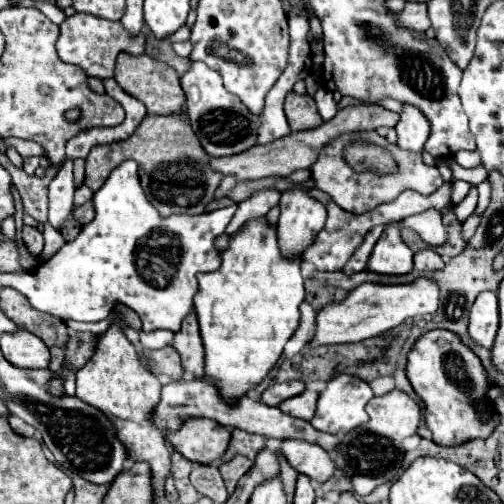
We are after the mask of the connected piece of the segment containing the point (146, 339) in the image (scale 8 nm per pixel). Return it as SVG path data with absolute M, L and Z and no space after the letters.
M156 329L156 331L140 331L140 343L146 349L162 349L168 347L172 341L174 333L166 329Z

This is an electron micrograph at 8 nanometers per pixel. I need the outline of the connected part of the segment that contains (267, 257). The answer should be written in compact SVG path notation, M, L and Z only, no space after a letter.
M254 219L240 227L230 239L230 247L222 251L222 265L212 273L198 277L200 287L194 295L194 307L200 323L200 335L204 343L204 377L212 379L218 395L224 403L234 405L250 389L258 387L270 369L278 363L286 341L300 325L298 305L304 301L304 279L300 275L300 261L284 259L276 241L276 227L270 227L266 219Z

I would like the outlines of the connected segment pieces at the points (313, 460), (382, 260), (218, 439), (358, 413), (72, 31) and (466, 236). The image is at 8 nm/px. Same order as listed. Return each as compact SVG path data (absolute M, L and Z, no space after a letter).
M286 439L282 441L280 453L298 473L310 477L316 483L328 481L336 469L330 455L316 443L308 443L302 439Z
M390 223L374 245L366 269L380 275L406 275L414 269L412 255L400 237L400 223Z
M188 417L178 431L170 431L166 441L188 461L210 465L228 447L230 431L212 419Z
M336 375L334 379L328 381L328 387L318 395L318 407L316 407L316 415L310 419L310 423L314 425L314 429L324 431L324 433L332 433L332 435L344 435L348 431L352 431L356 425L368 421L368 413L364 411L366 403L372 399L372 389L366 381L362 381L360 377L352 377L352 375Z
M76 13L67 17L59 28L60 34L58 43L56 43L58 57L64 63L80 67L88 77L98 77L98 79L112 77L118 53L130 53L130 55L144 53L144 37L138 35L138 37L130 39L126 29L120 25L120 21L111 21L86 13Z
M470 215L470 217L464 221L464 225L462 225L462 239L464 239L466 243L472 239L478 223L480 223L480 217L478 217L478 215Z

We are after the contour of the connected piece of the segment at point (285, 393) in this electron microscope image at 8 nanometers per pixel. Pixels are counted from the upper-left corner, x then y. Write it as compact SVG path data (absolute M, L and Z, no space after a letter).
M288 381L288 383L274 383L270 385L264 393L262 393L262 401L266 405L280 405L282 401L296 397L304 391L304 383L302 381Z

